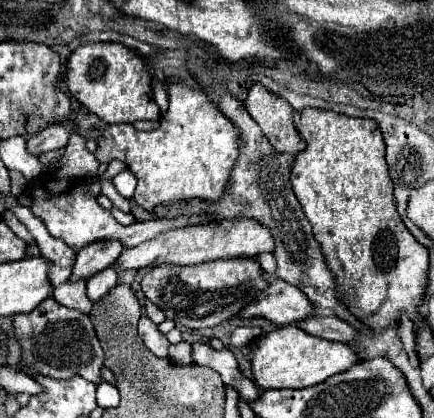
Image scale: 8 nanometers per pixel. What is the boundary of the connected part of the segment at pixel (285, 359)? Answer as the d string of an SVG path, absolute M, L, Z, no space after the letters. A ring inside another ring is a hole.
M286 325L274 329L266 337L256 339L256 347L252 349L252 373L254 381L260 389L304 389L310 385L318 385L336 373L344 373L358 363L358 355L352 347L338 341L326 341L322 337L314 337L300 327Z

